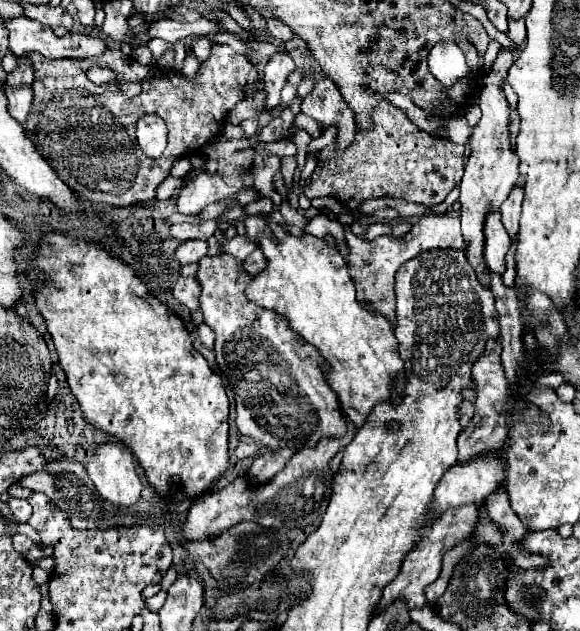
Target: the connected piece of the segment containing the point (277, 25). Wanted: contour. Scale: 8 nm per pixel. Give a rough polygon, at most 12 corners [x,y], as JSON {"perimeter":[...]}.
{"perimeter":[[268,17],[268,33],[278,41],[288,41],[292,29],[284,21]]}

